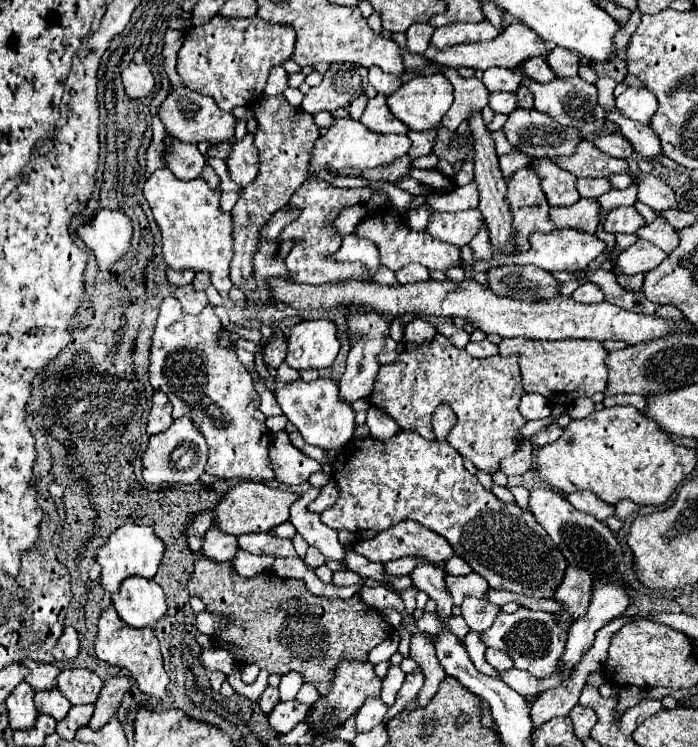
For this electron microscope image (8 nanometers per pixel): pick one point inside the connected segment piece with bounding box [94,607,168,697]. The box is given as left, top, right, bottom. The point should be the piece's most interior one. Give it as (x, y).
(136, 649)

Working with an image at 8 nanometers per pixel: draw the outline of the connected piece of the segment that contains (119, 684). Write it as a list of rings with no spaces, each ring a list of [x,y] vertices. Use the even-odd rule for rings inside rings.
[[[110,677],[104,681],[100,697],[96,701],[96,711],[88,723],[90,729],[100,729],[118,711],[122,695],[130,689],[130,677]]]

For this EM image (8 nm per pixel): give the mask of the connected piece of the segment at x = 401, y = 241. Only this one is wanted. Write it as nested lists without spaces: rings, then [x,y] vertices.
[[[388,211],[372,215],[368,219],[362,219],[360,225],[356,227],[356,233],[358,233],[358,237],[364,237],[364,239],[376,243],[376,247],[380,249],[382,265],[386,265],[392,271],[398,271],[400,267],[404,267],[408,263],[420,263],[430,271],[442,271],[444,273],[446,269],[456,267],[460,261],[460,249],[456,245],[432,239],[432,235],[428,235],[426,231],[414,231],[400,217],[394,217]]]

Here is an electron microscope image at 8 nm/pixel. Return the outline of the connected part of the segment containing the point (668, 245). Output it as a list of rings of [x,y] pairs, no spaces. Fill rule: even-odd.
[[[658,215],[658,219],[654,223],[648,223],[648,225],[640,227],[640,231],[636,231],[636,235],[640,239],[644,239],[644,241],[654,243],[664,253],[672,253],[678,247],[676,229],[672,225],[668,225],[660,215]]]

